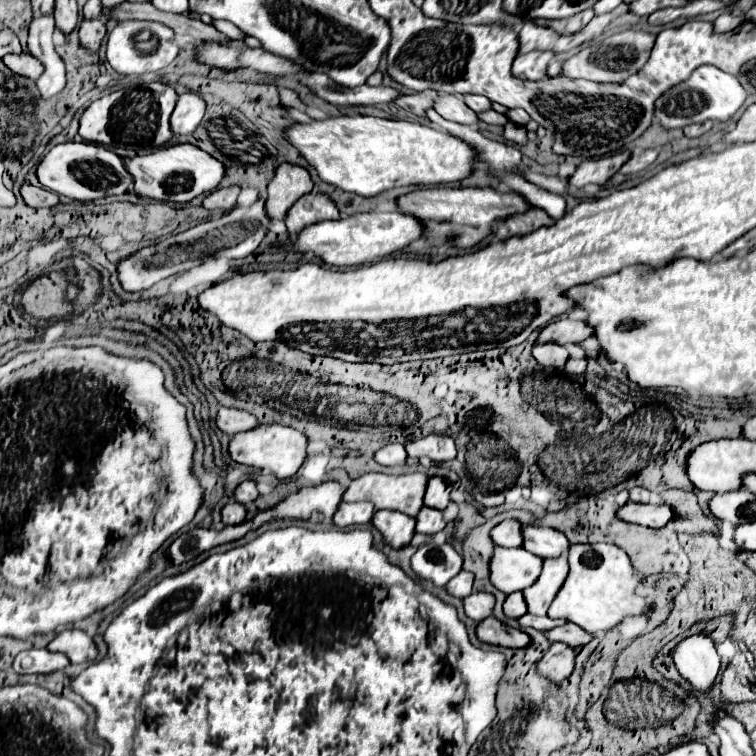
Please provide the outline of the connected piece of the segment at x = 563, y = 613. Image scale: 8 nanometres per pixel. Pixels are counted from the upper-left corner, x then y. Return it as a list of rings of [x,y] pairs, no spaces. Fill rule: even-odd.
[[[572,544],[570,552],[568,552],[568,564],[570,564],[570,570],[568,570],[566,582],[560,588],[560,592],[556,594],[556,598],[548,610],[550,618],[562,618],[566,622],[574,622],[586,632],[604,632],[604,630],[612,628],[616,622],[620,622],[624,616],[644,614],[644,610],[650,606],[646,598],[640,598],[634,594],[634,590],[638,586],[638,580],[634,578],[634,568],[628,560],[628,554],[622,548],[618,548],[616,544],[594,544],[594,546]]]

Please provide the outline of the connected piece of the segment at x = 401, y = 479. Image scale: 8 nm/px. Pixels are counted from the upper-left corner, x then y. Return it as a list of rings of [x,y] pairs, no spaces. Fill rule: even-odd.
[[[368,472],[358,478],[354,478],[346,492],[342,494],[344,498],[362,498],[366,502],[372,502],[376,510],[388,508],[388,510],[398,510],[408,516],[416,516],[416,512],[424,506],[422,496],[426,488],[428,476],[422,472],[414,474],[382,474],[382,472]]]

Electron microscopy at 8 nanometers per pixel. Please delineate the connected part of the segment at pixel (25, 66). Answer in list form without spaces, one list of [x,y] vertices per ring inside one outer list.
[[[26,52],[8,54],[2,60],[14,74],[20,74],[20,76],[26,76],[26,78],[32,78],[32,80],[38,80],[40,74],[44,72],[44,66],[32,54],[26,54]]]

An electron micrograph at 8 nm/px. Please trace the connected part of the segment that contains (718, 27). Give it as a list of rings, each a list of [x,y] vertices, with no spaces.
[[[725,12],[714,21],[714,30],[716,32],[732,31],[740,25],[740,20],[737,16],[730,12]]]

